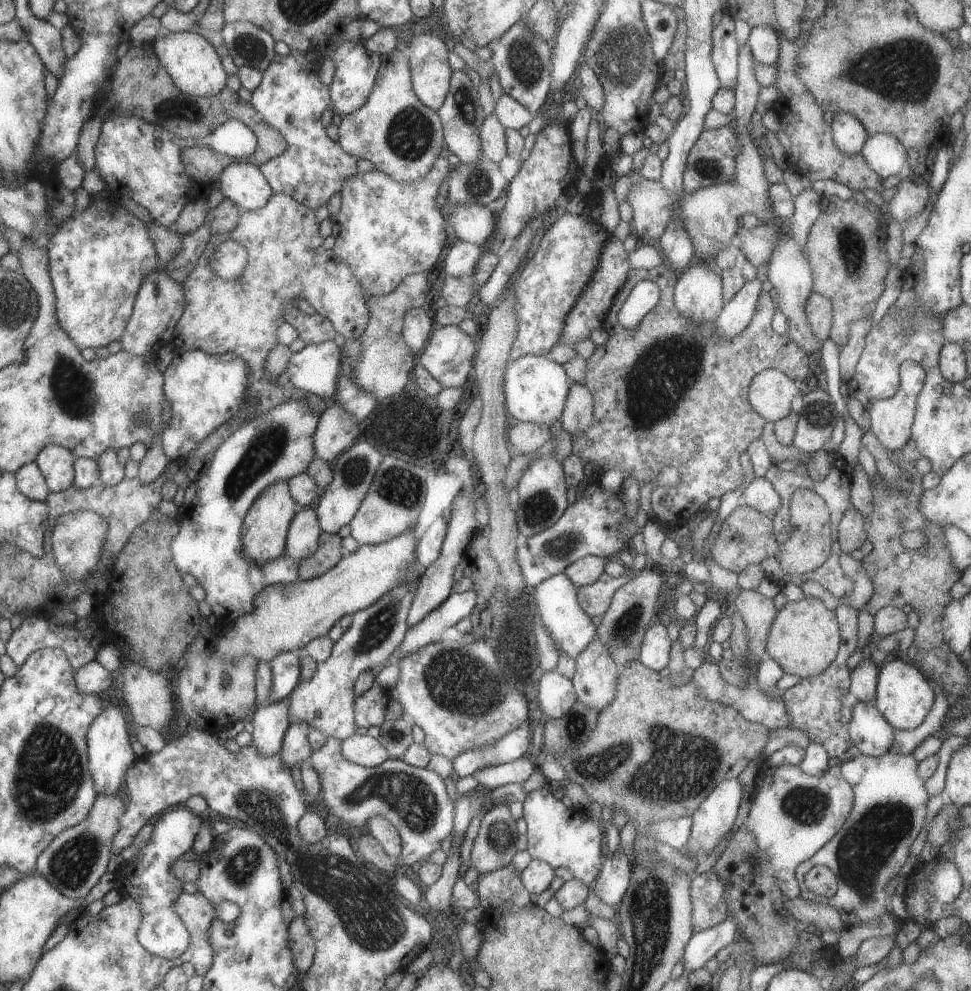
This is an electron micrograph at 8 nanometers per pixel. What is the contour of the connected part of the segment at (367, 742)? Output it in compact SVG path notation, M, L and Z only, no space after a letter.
M354 735L341 741L341 754L349 762L363 767L379 766L389 759L387 750L379 744L379 740L369 735Z

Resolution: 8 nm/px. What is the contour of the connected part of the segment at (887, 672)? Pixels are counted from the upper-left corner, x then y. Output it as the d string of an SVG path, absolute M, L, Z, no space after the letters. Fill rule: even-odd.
M893 660L881 666L877 674L875 709L894 730L912 730L923 722L935 699L935 686L915 666Z

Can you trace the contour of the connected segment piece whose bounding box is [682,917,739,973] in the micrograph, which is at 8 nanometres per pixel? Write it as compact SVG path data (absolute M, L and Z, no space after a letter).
M730 917L712 928L694 933L685 944L682 955L685 972L691 973L697 968L705 967L705 962L715 957L718 950L732 944L737 934L737 924Z

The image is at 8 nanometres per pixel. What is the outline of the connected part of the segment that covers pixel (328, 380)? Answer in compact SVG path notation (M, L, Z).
M331 340L307 344L302 350L291 354L284 372L287 374L287 385L330 402L340 374L340 348Z

